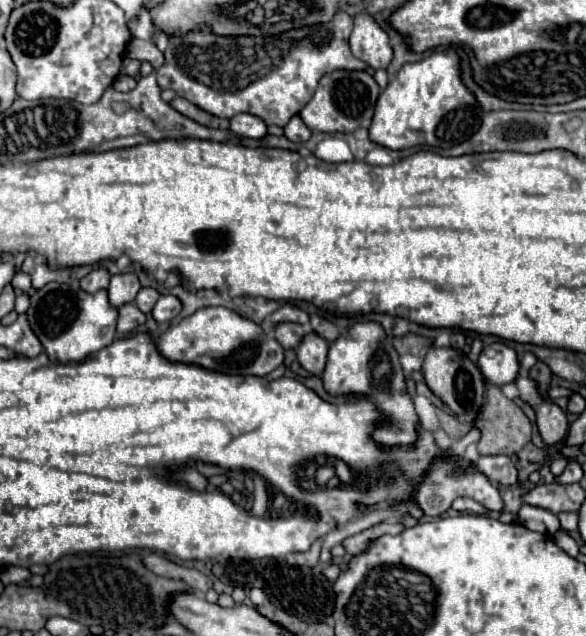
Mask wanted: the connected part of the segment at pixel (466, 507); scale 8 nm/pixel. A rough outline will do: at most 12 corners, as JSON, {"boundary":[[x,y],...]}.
{"boundary":[[471,498],[459,500],[459,512],[487,514],[485,506]]}

